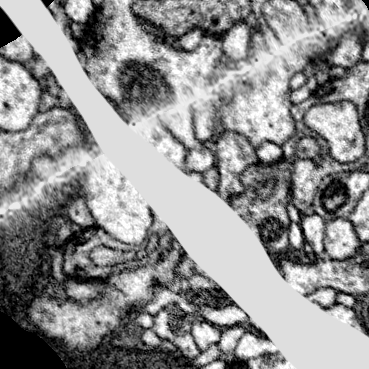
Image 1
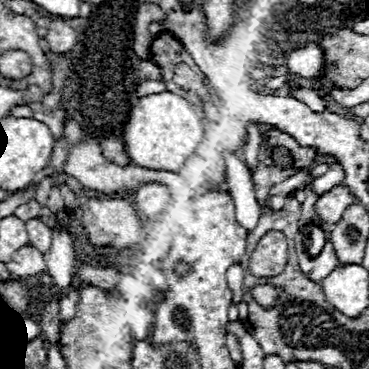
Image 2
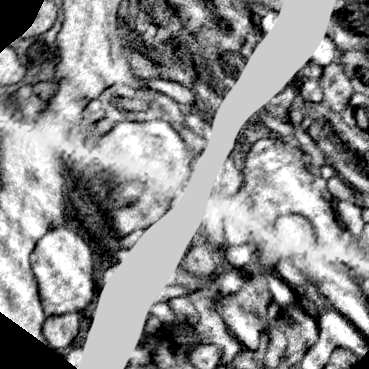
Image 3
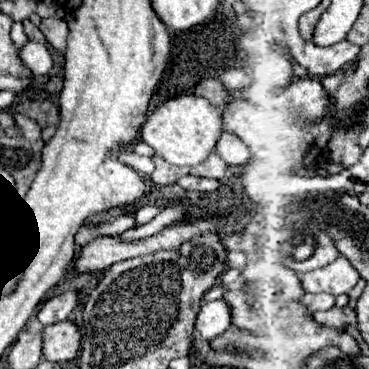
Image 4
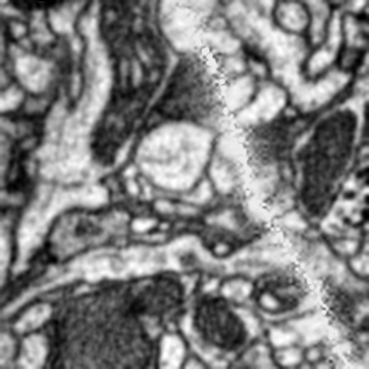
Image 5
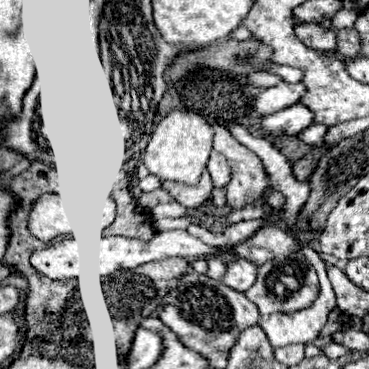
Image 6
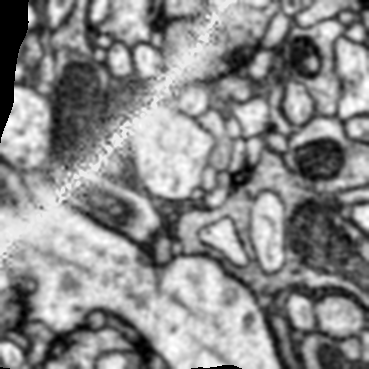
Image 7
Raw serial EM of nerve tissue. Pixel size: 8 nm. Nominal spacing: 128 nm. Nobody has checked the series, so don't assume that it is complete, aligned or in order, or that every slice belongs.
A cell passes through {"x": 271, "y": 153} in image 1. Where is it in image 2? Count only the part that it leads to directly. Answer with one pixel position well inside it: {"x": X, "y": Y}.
{"x": 239, "y": 177}

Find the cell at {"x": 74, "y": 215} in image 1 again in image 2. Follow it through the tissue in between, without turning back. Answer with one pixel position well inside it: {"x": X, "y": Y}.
{"x": 147, "y": 87}

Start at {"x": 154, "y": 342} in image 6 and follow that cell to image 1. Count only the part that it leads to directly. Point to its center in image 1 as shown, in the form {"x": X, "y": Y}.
{"x": 313, "y": 228}

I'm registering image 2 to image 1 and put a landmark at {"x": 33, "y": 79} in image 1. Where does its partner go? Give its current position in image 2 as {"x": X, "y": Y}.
{"x": 27, "y": 178}

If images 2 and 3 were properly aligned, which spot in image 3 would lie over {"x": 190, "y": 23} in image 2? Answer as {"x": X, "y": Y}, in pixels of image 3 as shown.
{"x": 75, "y": 63}

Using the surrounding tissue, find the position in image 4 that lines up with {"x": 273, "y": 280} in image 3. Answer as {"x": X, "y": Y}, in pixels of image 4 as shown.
{"x": 316, "y": 64}

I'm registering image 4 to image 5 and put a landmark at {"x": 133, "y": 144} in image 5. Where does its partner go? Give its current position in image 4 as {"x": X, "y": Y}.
{"x": 149, "y": 123}

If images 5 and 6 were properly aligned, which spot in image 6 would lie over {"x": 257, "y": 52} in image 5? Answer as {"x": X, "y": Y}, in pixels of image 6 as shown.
{"x": 275, "y": 64}

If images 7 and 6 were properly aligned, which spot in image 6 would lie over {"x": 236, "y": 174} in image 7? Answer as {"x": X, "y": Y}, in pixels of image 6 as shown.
{"x": 159, "y": 217}

